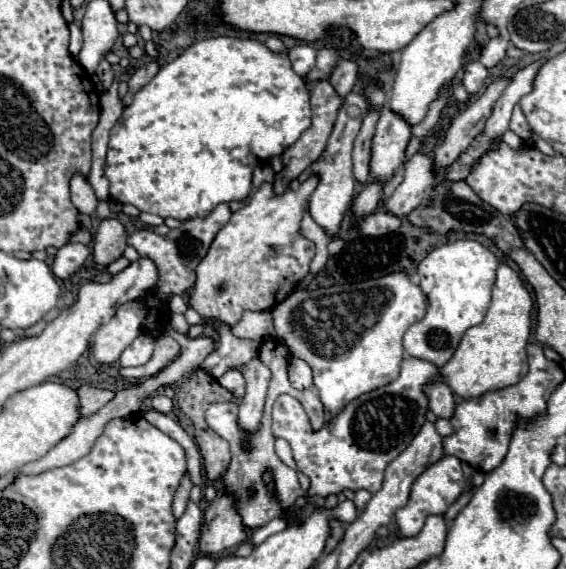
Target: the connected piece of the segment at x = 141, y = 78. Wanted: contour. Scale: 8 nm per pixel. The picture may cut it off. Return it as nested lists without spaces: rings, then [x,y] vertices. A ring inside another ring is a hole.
[[[148,62],[146,66],[138,68],[138,70],[130,76],[130,80],[128,80],[128,94],[126,94],[124,100],[122,100],[124,106],[128,106],[128,104],[132,102],[132,98],[134,98],[134,94],[154,78],[154,74],[158,72],[158,68],[160,68],[158,62]]]

